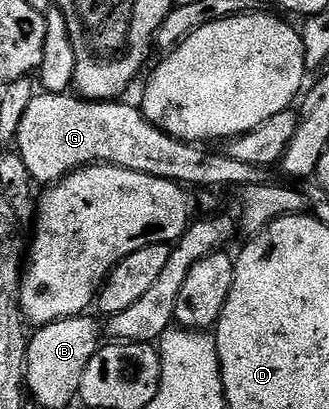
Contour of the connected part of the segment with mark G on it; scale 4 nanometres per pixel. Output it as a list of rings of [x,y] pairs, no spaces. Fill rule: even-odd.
[[[65,92],[35,94],[20,121],[16,137],[16,151],[27,164],[33,183],[38,186],[57,184],[77,168],[89,168],[92,164],[114,164],[117,168],[136,170],[191,189],[263,183],[263,169],[248,166],[248,162],[236,162],[236,158],[228,158],[225,151],[213,152],[210,149],[213,147],[169,136],[143,114],[141,107],[122,103],[84,100],[77,94]]]

